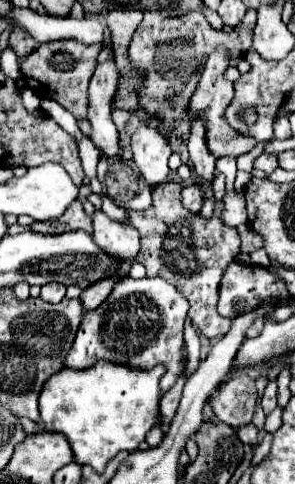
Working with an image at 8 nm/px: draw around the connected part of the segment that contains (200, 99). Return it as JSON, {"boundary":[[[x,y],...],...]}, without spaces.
{"boundary":[[[216,50],[210,54],[208,62],[206,62],[206,68],[202,72],[202,78],[198,82],[198,88],[192,96],[192,102],[190,102],[190,118],[202,118],[204,120],[204,128],[206,128],[206,144],[208,144],[208,150],[212,152],[214,158],[220,158],[220,156],[242,156],[246,152],[250,152],[254,146],[256,146],[256,140],[240,134],[238,130],[234,130],[226,120],[224,120],[224,112],[228,108],[228,104],[232,102],[232,96],[234,96],[234,84],[232,82],[226,82],[224,80],[224,70],[228,68],[228,56],[226,56],[226,50]]]}

